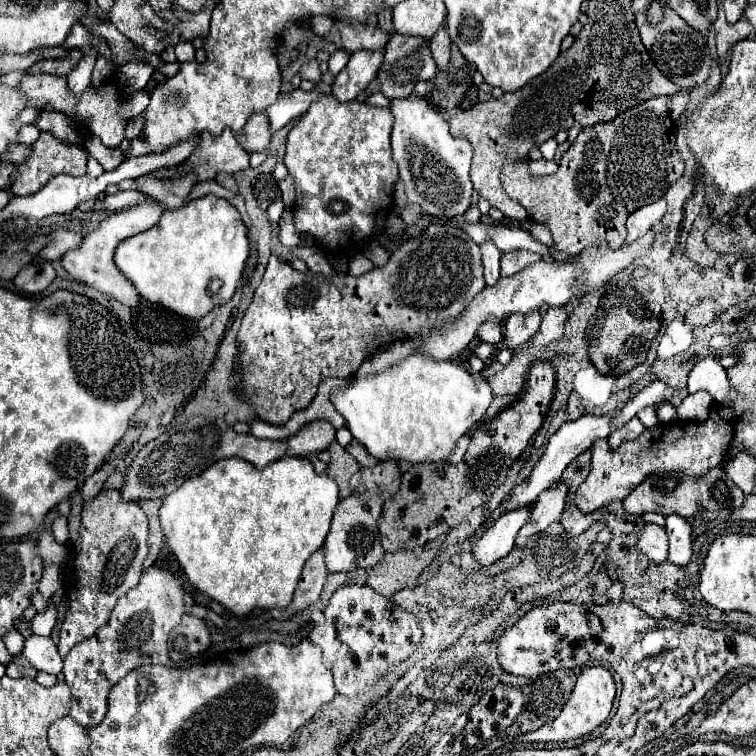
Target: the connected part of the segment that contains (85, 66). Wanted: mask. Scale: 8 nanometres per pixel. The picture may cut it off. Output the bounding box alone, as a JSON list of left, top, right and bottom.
[68,51,96,95]

